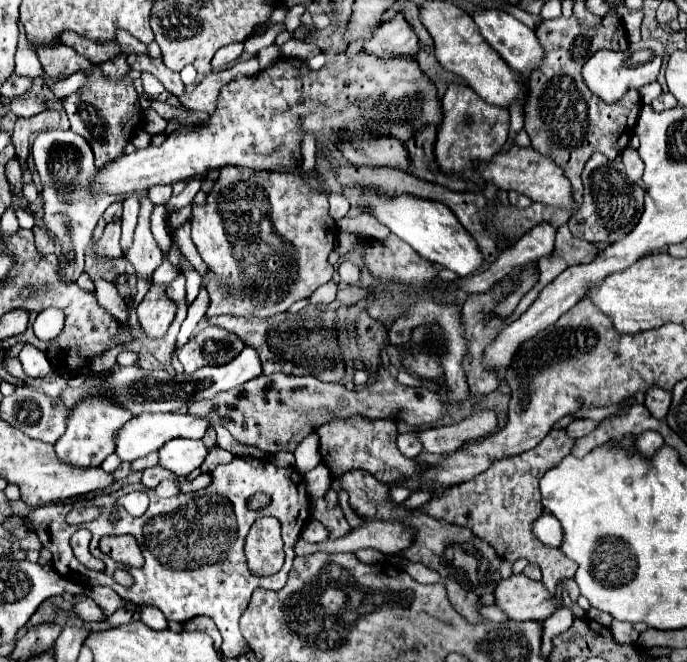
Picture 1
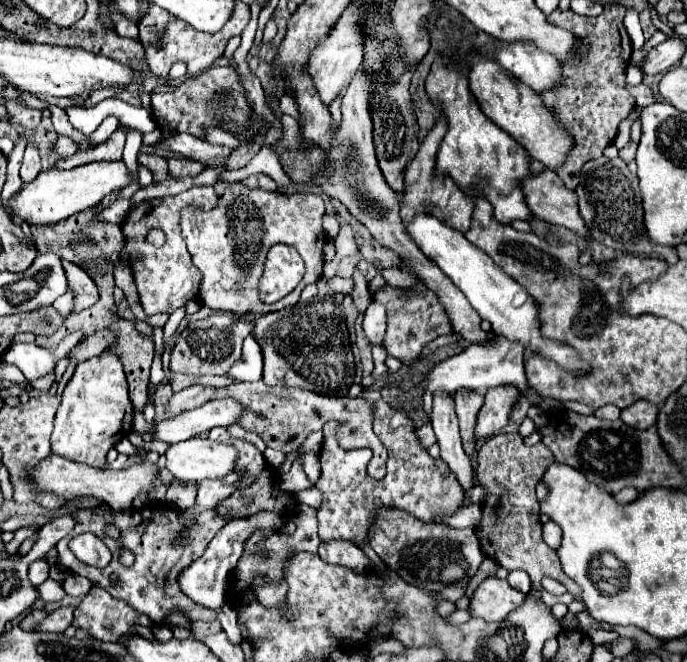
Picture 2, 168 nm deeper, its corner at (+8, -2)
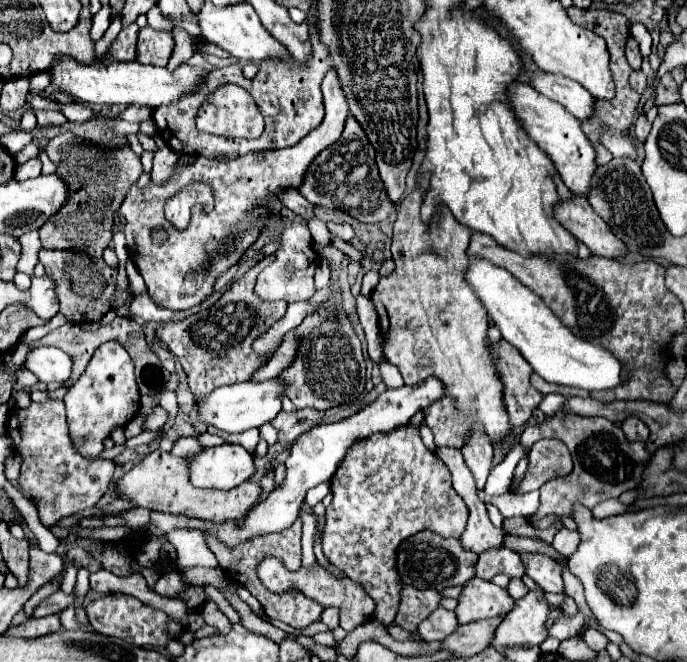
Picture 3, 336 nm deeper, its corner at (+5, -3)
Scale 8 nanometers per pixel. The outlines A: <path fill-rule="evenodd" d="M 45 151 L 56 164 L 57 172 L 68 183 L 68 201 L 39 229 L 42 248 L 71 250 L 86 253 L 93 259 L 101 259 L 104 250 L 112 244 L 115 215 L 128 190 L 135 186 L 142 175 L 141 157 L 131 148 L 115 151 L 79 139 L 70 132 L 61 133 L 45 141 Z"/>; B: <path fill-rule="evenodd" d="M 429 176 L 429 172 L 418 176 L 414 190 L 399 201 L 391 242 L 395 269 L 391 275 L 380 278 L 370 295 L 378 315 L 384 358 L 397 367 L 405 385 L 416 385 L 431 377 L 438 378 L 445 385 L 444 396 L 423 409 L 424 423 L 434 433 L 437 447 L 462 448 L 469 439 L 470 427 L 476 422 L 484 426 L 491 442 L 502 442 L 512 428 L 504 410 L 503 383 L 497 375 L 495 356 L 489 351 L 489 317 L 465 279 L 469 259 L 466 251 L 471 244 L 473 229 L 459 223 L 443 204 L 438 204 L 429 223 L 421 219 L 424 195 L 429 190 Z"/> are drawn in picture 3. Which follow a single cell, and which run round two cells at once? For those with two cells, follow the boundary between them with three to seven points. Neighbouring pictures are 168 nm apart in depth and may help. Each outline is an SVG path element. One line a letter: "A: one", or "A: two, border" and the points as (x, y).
A: one
B: one

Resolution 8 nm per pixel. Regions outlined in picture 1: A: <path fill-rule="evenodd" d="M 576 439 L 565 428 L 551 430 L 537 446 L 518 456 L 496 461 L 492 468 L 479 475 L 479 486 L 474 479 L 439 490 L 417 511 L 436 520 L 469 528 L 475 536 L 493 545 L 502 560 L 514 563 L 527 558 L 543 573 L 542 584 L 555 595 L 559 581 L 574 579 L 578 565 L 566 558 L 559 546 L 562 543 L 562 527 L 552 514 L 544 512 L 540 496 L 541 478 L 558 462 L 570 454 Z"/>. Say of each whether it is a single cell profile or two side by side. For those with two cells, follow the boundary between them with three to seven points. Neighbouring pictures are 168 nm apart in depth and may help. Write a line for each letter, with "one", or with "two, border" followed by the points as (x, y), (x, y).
A: two, border (543, 512), (531, 523), (529, 530), (546, 546), (557, 547)

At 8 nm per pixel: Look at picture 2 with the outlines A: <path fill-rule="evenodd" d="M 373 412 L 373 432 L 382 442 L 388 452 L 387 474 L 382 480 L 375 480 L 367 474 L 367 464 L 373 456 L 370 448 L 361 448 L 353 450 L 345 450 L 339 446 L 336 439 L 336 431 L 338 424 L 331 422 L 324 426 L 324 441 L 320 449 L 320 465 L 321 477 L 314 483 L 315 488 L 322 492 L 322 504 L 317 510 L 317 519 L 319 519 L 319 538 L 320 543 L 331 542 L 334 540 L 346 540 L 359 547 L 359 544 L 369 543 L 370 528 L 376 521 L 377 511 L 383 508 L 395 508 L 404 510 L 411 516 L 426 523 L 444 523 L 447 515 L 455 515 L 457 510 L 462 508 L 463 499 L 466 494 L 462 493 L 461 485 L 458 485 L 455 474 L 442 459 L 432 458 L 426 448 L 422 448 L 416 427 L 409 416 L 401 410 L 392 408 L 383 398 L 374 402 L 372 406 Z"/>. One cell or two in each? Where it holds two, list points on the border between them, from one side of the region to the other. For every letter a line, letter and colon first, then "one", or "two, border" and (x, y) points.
A: one

